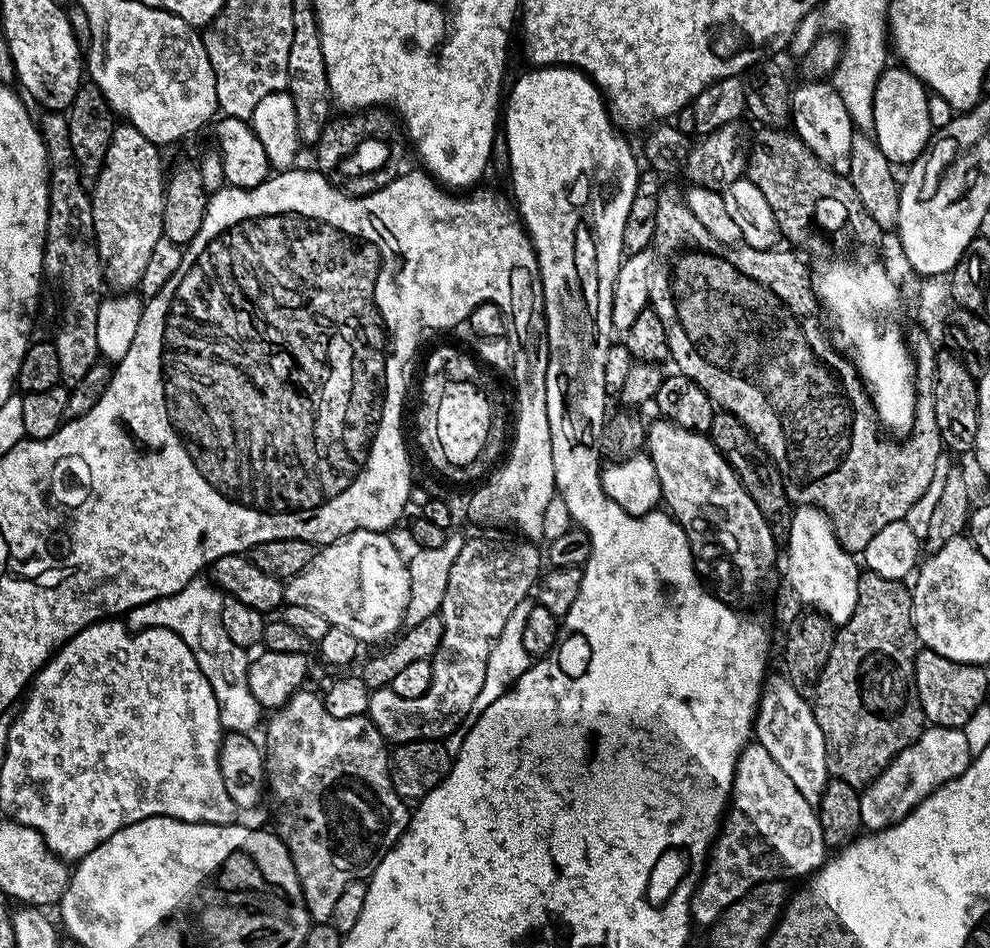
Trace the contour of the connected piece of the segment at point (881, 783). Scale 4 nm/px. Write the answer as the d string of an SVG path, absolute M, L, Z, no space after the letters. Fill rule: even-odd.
M925 727L924 733L906 750L899 752L887 767L868 783L867 788L860 792L863 827L868 832L880 832L883 828L889 828L891 824L897 824L899 820L906 818L908 812L915 810L931 792L938 790L946 782L961 776L970 766L973 755L970 750L970 742L966 742L963 728Z

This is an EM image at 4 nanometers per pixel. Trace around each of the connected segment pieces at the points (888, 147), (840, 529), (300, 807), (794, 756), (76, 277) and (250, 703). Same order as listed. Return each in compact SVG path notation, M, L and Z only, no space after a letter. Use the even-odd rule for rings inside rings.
M897 66L897 68L885 67L884 73L878 78L876 83L874 139L882 150L882 154L886 154L886 158L893 166L900 166L900 164L911 166L928 147L934 135L934 129L930 122L930 109L927 105L929 95L930 92L926 85L903 66Z
M668 186L661 187L660 197L658 198L658 226L656 227L656 238L654 241L655 247L667 248L664 252L664 257L659 257L658 263L655 265L654 271L652 273L652 287L650 289L650 307L656 311L658 318L662 318L662 326L666 326L666 338L668 339L668 354L671 363L676 363L678 367L679 375L690 378L694 382L698 382L698 386L702 386L702 390L706 390L706 394L712 400L713 404L716 405L717 409L734 414L734 418L738 418L738 422L742 422L742 426L746 426L746 430L750 430L750 434L754 434L754 438L762 446L762 450L768 455L774 462L774 466L780 473L784 476L784 485L786 486L786 494L792 499L793 505L796 506L811 506L814 508L821 508L827 516L830 523L832 523L832 529L834 534L838 538L841 546L846 549L847 552L853 554L862 554L866 550L866 546L870 546L871 540L874 538L874 534L878 534L878 530L882 530L882 526L886 526L890 522L898 522L899 520L905 519L909 514L908 511L923 498L928 492L928 487L932 484L932 479L936 476L936 463L940 460L940 452L942 453L942 445L940 443L940 431L938 430L938 418L934 416L934 398L932 397L932 391L934 390L934 382L936 381L936 357L938 355L938 348L932 345L934 342L933 337L924 330L917 330L918 332L910 336L910 347L914 353L914 359L916 361L916 423L912 425L912 431L907 437L908 440L905 444L895 444L892 440L883 440L880 437L880 432L882 433L881 425L878 423L876 418L876 413L873 409L871 399L866 391L866 385L863 380L860 379L859 372L856 371L855 364L852 363L851 359L847 355L841 354L834 347L833 341L830 339L828 341L828 336L824 333L824 328L820 325L820 320L816 317L816 304L818 308L818 293L813 287L814 280L813 277L808 277L808 268L795 256L792 252L780 252L781 250L758 250L757 248L749 248L747 246L733 246L730 244L723 244L718 242L712 235L706 230L706 226L702 226L702 222L698 222L698 218L694 218L694 214L690 209L688 209L685 197L682 192L679 192L676 188L668 188Z
M301 690L299 692L295 692L294 695L290 697L289 700L284 703L281 708L275 709L271 713L272 716L268 720L268 745L265 743L263 745L262 751L264 753L264 770L266 773L266 788L270 793L270 800L272 796L272 816L276 819L276 825L274 825L274 831L277 836L279 836L282 843L286 846L286 850L290 854L290 858L294 862L294 870L298 874L298 882L302 886L302 898L306 902L306 910L308 911L308 918L312 924L327 924L331 921L332 915L334 914L334 905L337 904L338 898L342 898L342 890L346 890L346 886L350 886L350 882L354 882L355 880L367 881L373 870L378 866L378 862L382 862L382 858L386 858L386 854L391 848L400 841L400 835L404 833L408 829L408 822L410 819L410 808L405 801L400 799L400 795L396 793L394 790L394 786L392 785L392 773L390 771L390 752L386 747L386 741L384 739L384 735L380 733L379 730L374 726L374 722L369 720L367 715L355 716L354 718L334 718L334 714L330 714L330 710L326 710L326 706L324 705L323 699L319 695L316 696L312 692L308 692L309 690Z
M783 674L769 675L764 681L760 705L756 707L754 740L770 750L774 762L778 762L782 770L786 770L787 776L793 780L794 786L798 786L806 802L814 806L821 803L830 779L828 751L822 726L818 726L813 705L798 690L794 690L794 686Z
M45 111L43 115L44 117L39 117L38 127L42 134L42 138L44 139L46 154L48 155L48 225L46 226L46 238L44 239L44 272L47 273L47 275L52 275L53 278L56 279L56 284L60 287L60 296L64 299L64 305L60 308L60 325L56 328L54 343L58 350L58 363L62 369L60 384L71 390L75 384L82 382L82 378L86 378L86 374L90 371L90 366L94 366L101 359L100 351L98 350L98 306L106 292L106 281L104 278L104 262L98 254L98 242L96 241L96 235L94 234L94 210L92 209L92 197L89 189L86 187L84 177L80 175L80 167L74 158L74 146L70 146L70 126L68 125L67 115L65 115L64 112L50 111Z
M197 578L174 594L159 596L157 600L151 600L132 609L127 613L126 623L133 630L165 628L178 634L182 642L190 646L198 666L208 676L210 686L214 690L214 698L218 702L221 729L225 733L252 734L255 733L256 723L260 720L262 709L254 698L254 694L250 694L249 653L243 648L234 646L234 642L230 642L229 636L226 635L226 630L222 630L222 602L224 599L225 597L215 584L207 579Z

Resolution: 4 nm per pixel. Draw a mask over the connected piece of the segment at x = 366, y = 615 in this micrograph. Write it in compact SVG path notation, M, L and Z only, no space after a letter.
M359 528L357 532L349 532L343 536L341 540L335 540L333 544L325 544L317 551L316 557L310 562L310 566L306 566L306 570L302 570L297 576L292 576L284 585L284 604L293 604L294 606L306 606L309 610L314 610L318 614L322 614L322 618L326 618L329 626L341 628L342 630L350 630L350 634L354 634L354 638L359 640L361 645L380 644L391 641L393 637L401 631L404 624L404 615L406 614L406 606L410 602L410 574L408 573L408 560L406 556L396 549L396 544L391 540L387 531L371 532L365 528Z

